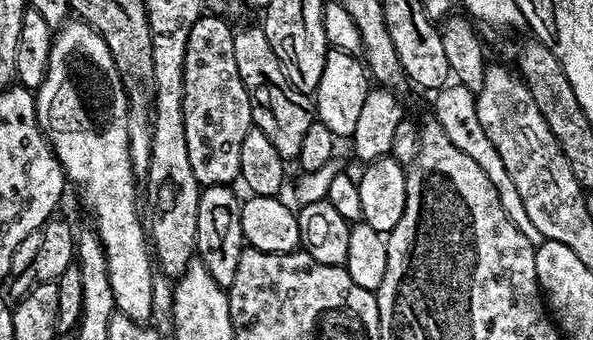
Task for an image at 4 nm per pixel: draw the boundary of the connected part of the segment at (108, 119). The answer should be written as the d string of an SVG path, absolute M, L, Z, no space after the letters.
M73 18L53 37L49 69L35 90L35 103L37 117L59 158L66 181L77 184L82 202L97 219L95 231L107 258L116 311L145 322L151 317L155 262L139 207L139 184L131 166L127 138L131 97L125 93L125 87L126 81L107 42L90 24Z

